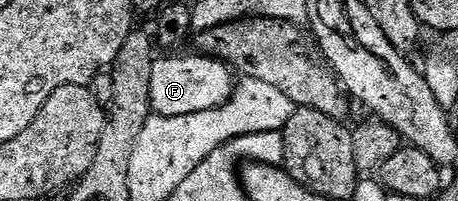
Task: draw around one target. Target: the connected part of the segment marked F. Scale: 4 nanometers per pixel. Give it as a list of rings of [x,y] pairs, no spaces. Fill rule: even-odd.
[[[169,54],[166,60],[161,58],[154,59],[153,69],[151,70],[151,106],[153,112],[158,116],[178,116],[179,114],[199,114],[203,110],[211,110],[223,106],[233,96],[235,91],[235,78],[234,73],[231,71],[228,64],[223,63],[222,60],[214,60],[212,56],[203,56],[200,54],[192,54],[193,56],[173,56],[177,54]]]

